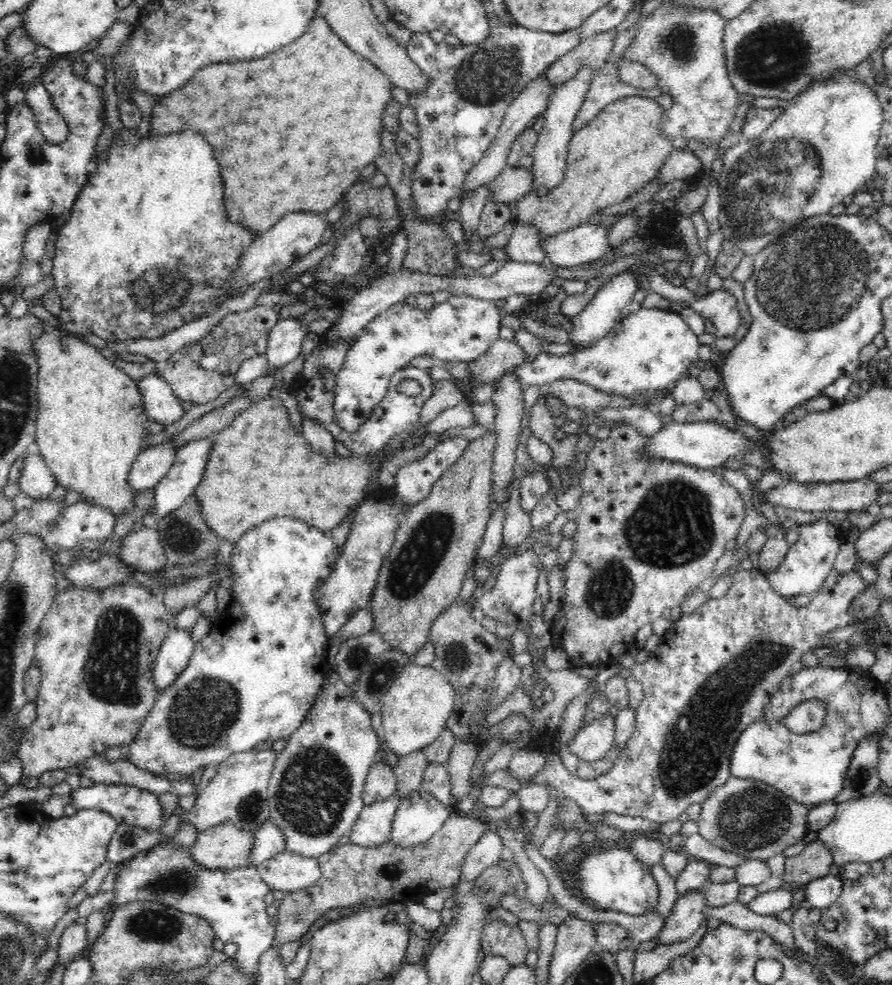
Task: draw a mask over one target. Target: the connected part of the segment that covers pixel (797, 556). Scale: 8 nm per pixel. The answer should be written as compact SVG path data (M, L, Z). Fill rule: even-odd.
M801 525L799 537L789 546L785 559L781 562L781 565L773 571L765 573L767 579L770 581L772 588L784 598L791 596L808 595L812 596L822 588L824 580L828 578L833 569L835 559L818 559L820 556L820 548L826 552L836 552L838 550L838 538L834 538L832 534L828 532L816 532L816 538L814 536L806 536L808 534L808 528L810 526ZM816 544L816 554L812 552L812 546Z

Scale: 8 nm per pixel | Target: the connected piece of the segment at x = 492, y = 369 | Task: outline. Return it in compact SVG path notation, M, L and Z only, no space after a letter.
M500 337L496 339L496 342L492 344L492 347L477 360L469 364L470 376L468 379L474 379L478 383L491 383L492 381L502 378L506 373L506 370L514 369L520 367L525 363L527 354L522 350L522 348L516 345L509 345L506 340L502 340Z

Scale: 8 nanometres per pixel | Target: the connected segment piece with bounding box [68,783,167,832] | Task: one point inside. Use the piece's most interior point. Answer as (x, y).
(129, 805)

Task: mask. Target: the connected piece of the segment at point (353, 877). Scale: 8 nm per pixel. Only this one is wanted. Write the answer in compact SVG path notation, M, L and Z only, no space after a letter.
M459 814L449 815L434 836L417 846L401 848L389 841L379 846L360 847L346 840L342 841L331 850L330 858L321 867L321 877L312 886L286 893L279 906L273 944L280 948L285 942L305 940L307 938L306 932L311 930L310 927L314 922L317 922L316 920L332 908L343 910L344 908L353 908L353 906L363 906L367 903L422 901L425 896L434 894L436 890L454 886L455 882L460 879L461 868L468 852L482 838L482 834L491 830L490 824L484 820L471 814Z

